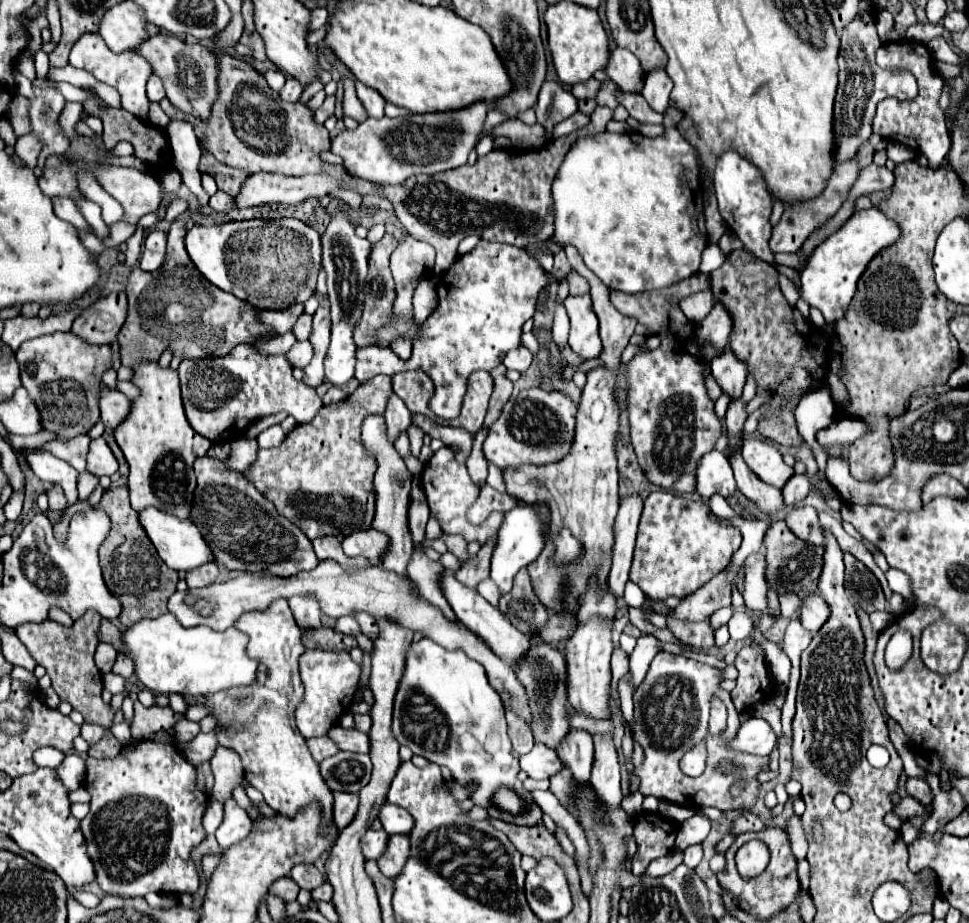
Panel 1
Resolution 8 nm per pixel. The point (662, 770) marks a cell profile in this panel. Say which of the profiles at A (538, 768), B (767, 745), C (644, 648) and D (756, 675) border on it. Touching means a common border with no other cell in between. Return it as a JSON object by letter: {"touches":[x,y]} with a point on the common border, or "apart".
{"A":"apart","B":{"touches":[741,751]},"C":{"touches":[647,669]},"D":{"touches":[733,703]}}

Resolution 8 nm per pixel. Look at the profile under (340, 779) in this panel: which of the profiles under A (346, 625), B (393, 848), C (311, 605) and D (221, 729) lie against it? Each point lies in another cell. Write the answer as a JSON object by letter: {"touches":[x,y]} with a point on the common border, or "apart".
{"A":"apart","B":"apart","C":"apart","D":{"touches":[324,780]}}

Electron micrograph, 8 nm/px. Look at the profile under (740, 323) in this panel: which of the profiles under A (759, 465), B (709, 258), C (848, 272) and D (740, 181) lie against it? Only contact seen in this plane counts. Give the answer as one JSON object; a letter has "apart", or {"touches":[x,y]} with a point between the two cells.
{"A":{"touches":[767,439]},"B":{"touches":[720,266]},"C":{"touches":[824,335]},"D":{"touches":[758,258]}}

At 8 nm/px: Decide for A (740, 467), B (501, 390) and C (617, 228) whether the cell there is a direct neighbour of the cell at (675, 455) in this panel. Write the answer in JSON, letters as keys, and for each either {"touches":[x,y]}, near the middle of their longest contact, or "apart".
{"A":"apart","B":"apart","C":{"touches":[654,289]}}

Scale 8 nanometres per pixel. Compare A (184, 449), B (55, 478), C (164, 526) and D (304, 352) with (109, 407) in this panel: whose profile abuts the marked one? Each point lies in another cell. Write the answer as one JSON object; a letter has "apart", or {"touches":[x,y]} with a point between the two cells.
{"A":{"touches":[126,416]},"B":"apart","C":"apart","D":"apart"}

